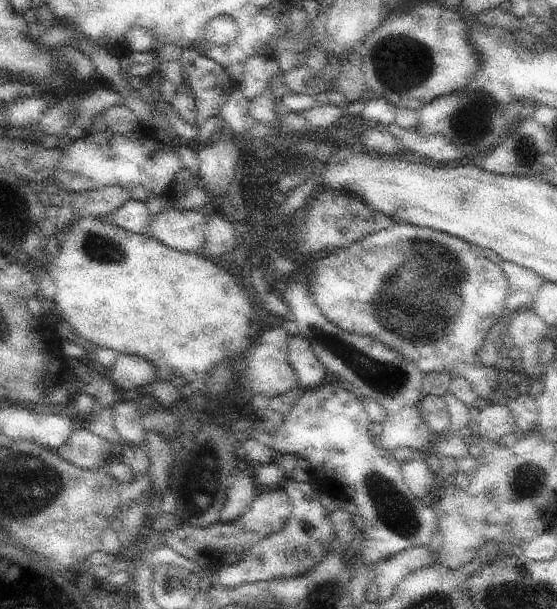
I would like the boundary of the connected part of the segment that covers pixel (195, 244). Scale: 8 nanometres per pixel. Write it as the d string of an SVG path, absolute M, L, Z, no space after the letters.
M164 210L154 216L154 238L162 244L190 254L204 254L204 230L208 218L198 210Z

